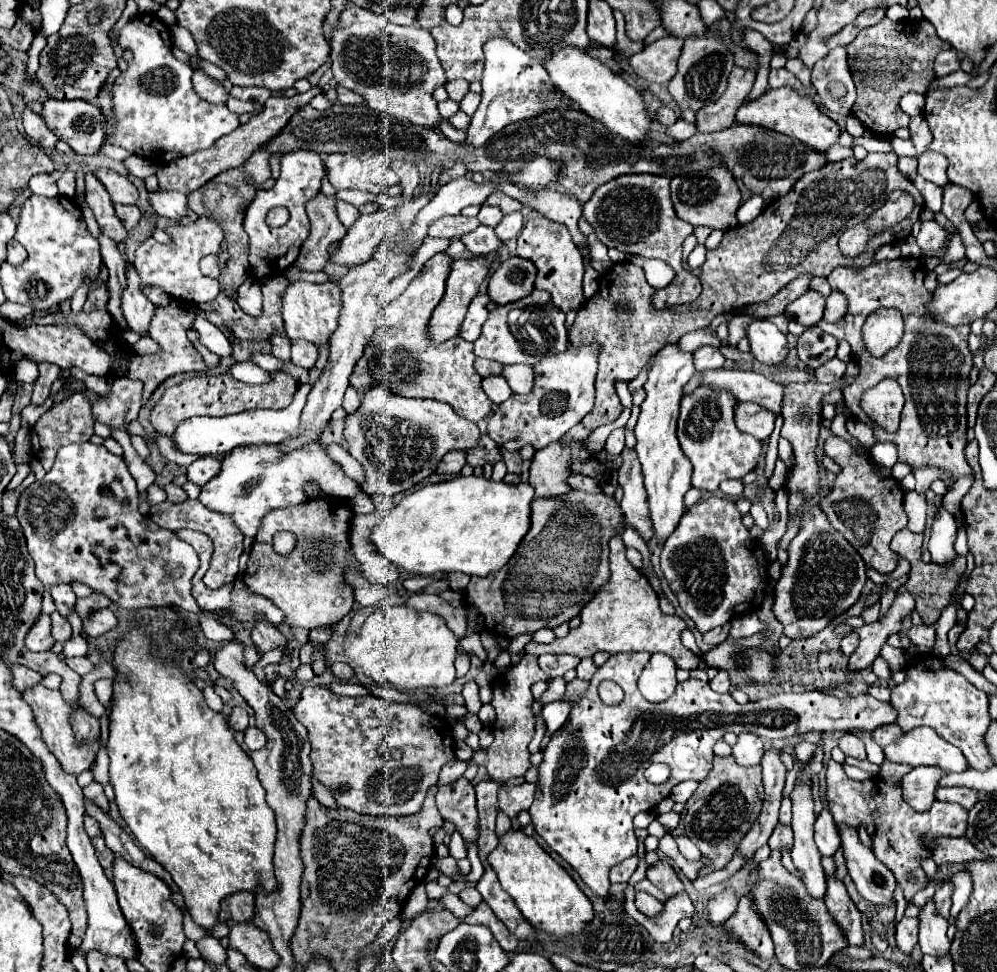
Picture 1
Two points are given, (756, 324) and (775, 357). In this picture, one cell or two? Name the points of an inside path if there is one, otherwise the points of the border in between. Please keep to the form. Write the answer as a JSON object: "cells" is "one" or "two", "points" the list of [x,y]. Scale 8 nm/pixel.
{"cells":"one","points":[[761,337]]}

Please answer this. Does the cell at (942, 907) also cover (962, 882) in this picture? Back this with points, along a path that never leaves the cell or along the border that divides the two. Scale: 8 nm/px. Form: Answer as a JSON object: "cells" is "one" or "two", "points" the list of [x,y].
{"cells":"two","points":[[950,917],[950,908],[952,905],[951,898],[954,889],[953,883],[951,882],[951,878]]}

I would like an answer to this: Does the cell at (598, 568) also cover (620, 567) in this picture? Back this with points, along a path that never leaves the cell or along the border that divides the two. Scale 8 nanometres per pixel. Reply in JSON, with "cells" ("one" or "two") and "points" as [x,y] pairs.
{"cells":"two","points":[[579,616],[584,606],[588,605],[589,601],[592,600],[593,595],[609,580],[608,558],[610,549],[608,544],[611,537],[621,534]]}

